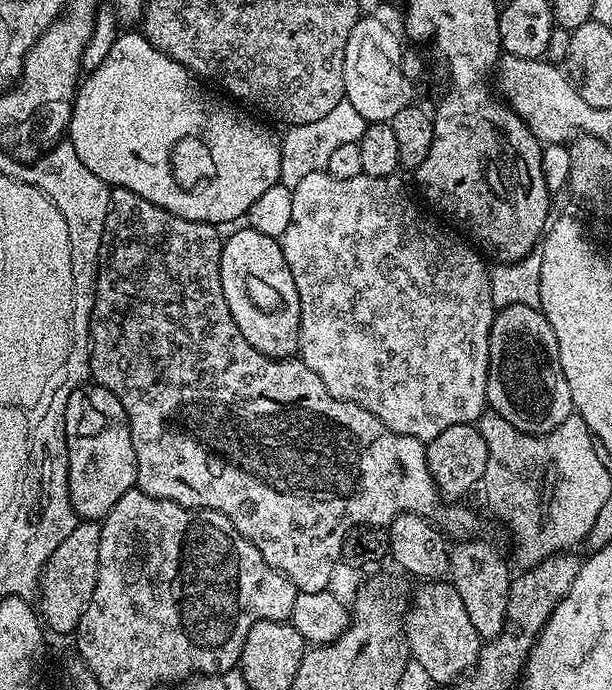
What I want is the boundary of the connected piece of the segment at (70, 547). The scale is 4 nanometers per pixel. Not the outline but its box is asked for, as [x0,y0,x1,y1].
[38,522,100,633]

